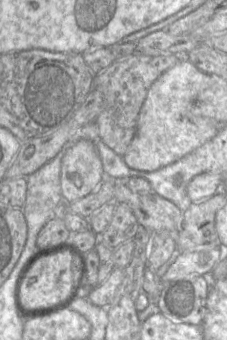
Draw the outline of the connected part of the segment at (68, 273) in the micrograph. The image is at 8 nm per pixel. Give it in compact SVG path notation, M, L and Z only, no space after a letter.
M69 251L47 255L37 260L28 270L19 289L19 301L27 313L35 313L56 305L70 293L73 280L78 276L77 266L72 263Z

